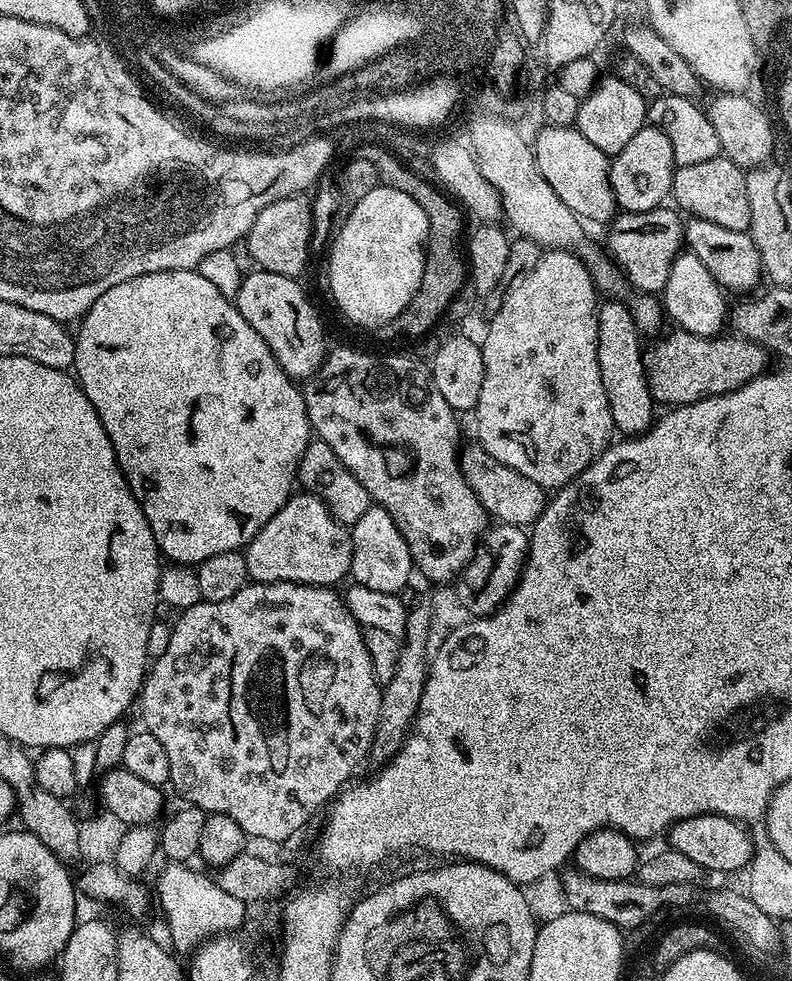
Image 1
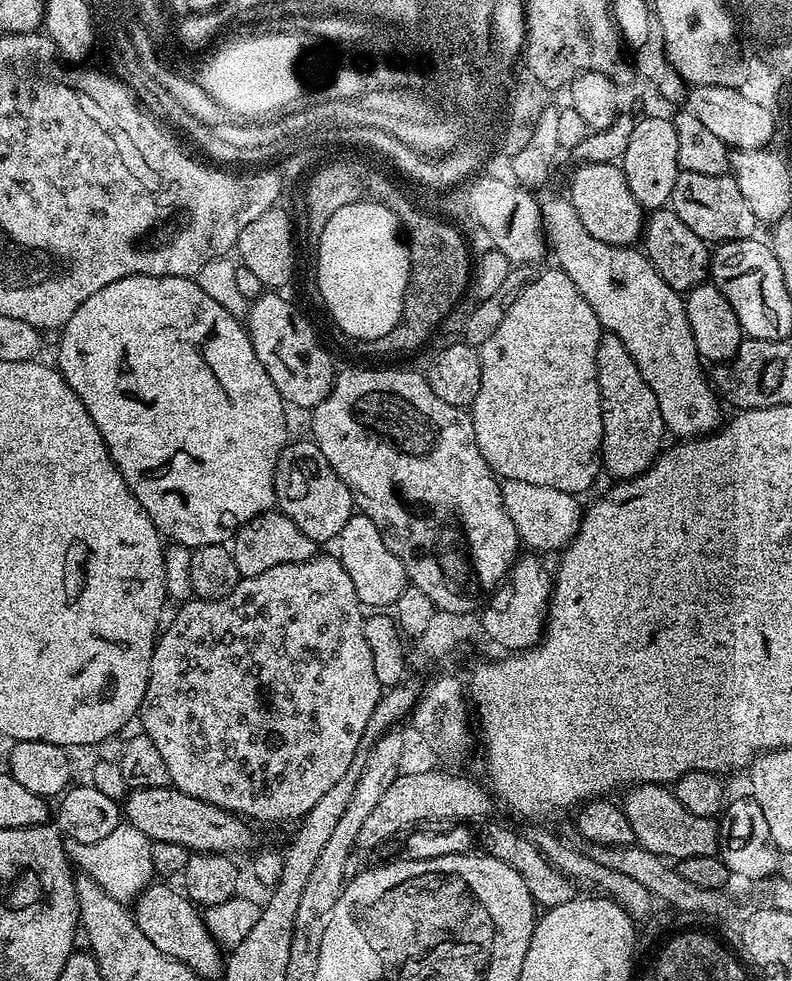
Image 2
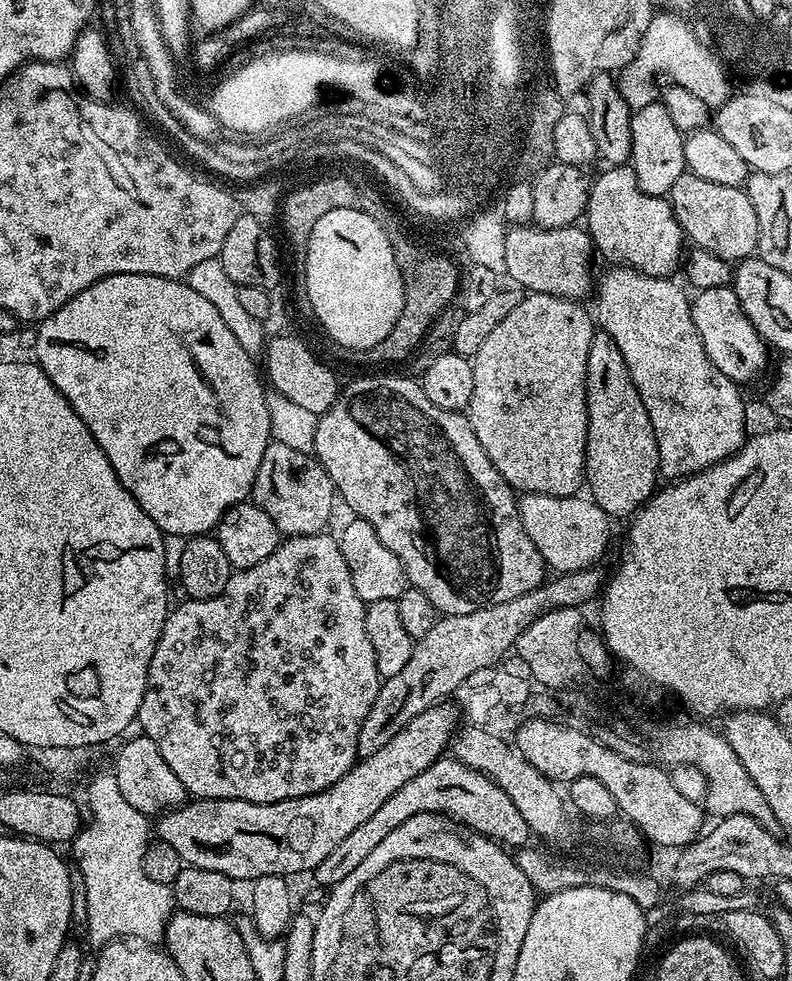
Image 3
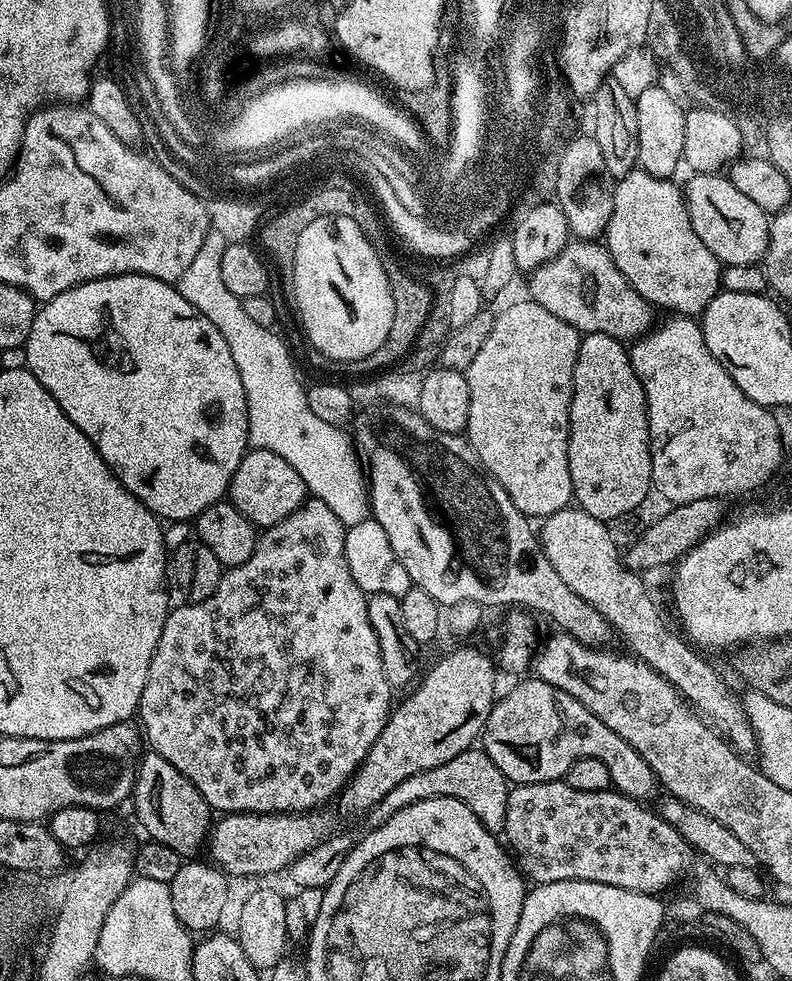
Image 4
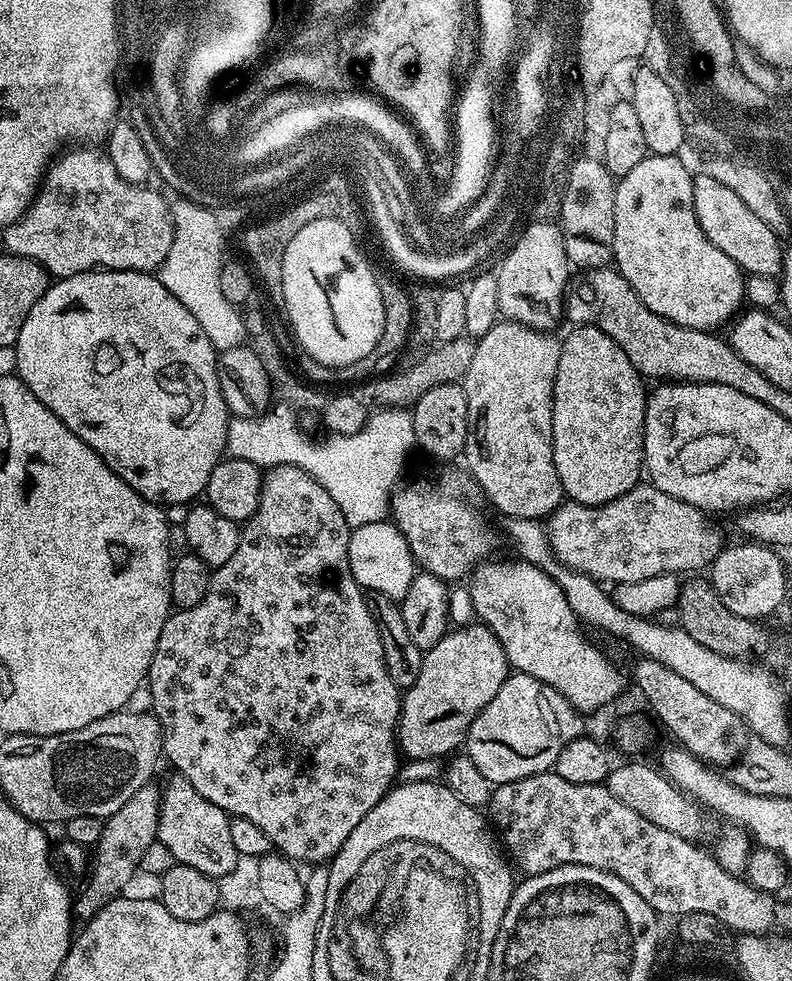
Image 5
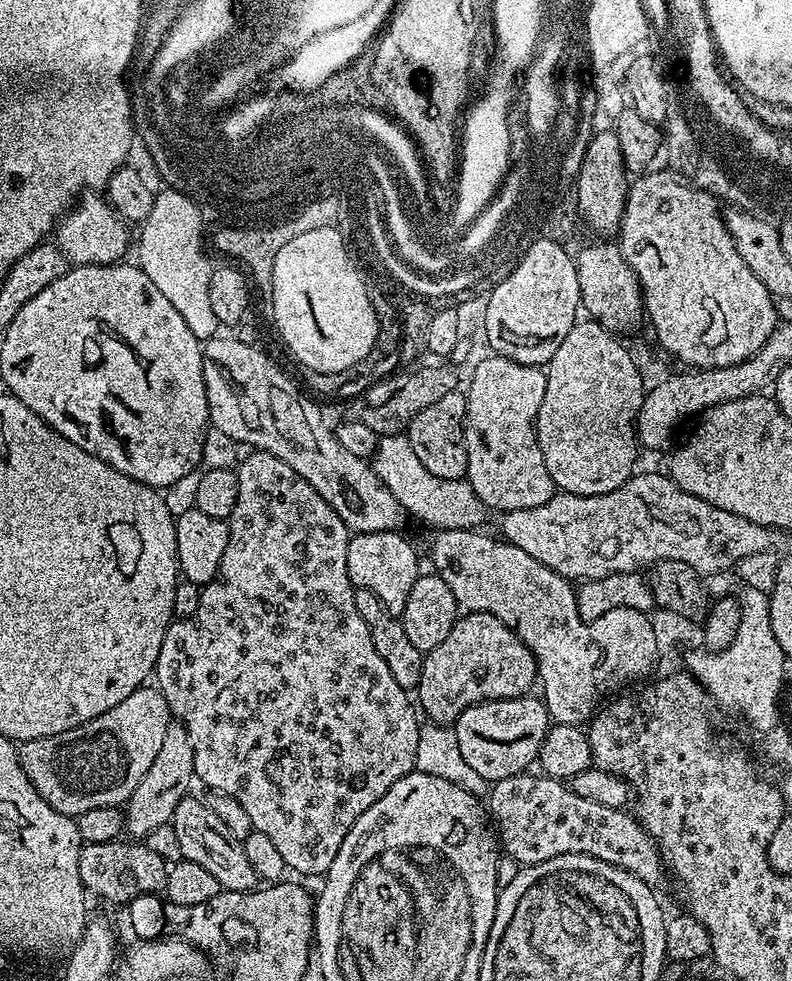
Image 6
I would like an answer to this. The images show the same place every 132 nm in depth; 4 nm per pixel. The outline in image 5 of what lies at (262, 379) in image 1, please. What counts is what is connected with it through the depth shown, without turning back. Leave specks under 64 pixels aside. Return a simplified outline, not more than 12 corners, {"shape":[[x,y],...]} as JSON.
{"shape":[[151,272],[49,283],[16,375],[152,504],[225,455],[218,349]]}

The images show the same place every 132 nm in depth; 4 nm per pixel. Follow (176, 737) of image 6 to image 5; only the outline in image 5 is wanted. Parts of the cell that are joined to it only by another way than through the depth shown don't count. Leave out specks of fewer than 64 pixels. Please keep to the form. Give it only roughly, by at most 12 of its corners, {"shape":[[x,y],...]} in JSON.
{"shape":[[144,784],[104,820],[88,885],[74,900],[93,916],[137,875],[157,839],[162,792]]}

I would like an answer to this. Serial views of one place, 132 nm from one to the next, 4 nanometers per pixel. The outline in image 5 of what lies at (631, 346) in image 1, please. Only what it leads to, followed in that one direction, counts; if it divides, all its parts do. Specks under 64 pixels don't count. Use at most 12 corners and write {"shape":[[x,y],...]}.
{"shape":[[602,330],[560,345],[554,470],[571,503],[641,483],[645,377]]}

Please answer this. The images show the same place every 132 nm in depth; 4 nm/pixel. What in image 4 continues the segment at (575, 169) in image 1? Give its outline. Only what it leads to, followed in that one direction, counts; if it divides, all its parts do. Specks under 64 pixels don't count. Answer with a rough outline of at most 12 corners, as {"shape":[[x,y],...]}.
{"shape":[[633,170],[612,190],[606,247],[665,313],[696,318],[722,265],[681,185]]}

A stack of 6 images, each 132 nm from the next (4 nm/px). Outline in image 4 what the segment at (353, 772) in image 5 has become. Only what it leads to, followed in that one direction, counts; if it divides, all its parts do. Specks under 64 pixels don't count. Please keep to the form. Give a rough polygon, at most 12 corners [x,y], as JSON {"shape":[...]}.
{"shape":[[315,498],[173,607],[138,720],[217,813],[335,801],[394,707]]}

